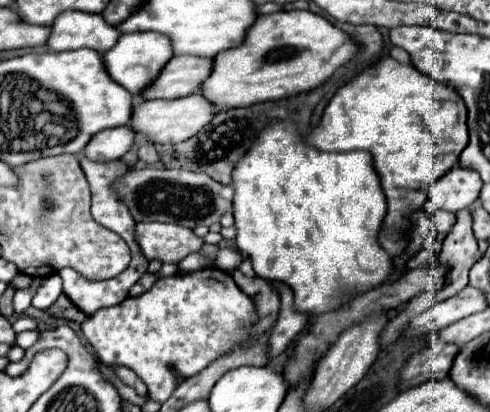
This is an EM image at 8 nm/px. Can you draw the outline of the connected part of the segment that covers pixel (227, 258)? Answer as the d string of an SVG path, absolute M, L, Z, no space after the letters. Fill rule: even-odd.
M224 247L218 251L218 257L216 257L218 269L236 269L240 263L242 263L242 253L238 253L236 249Z

